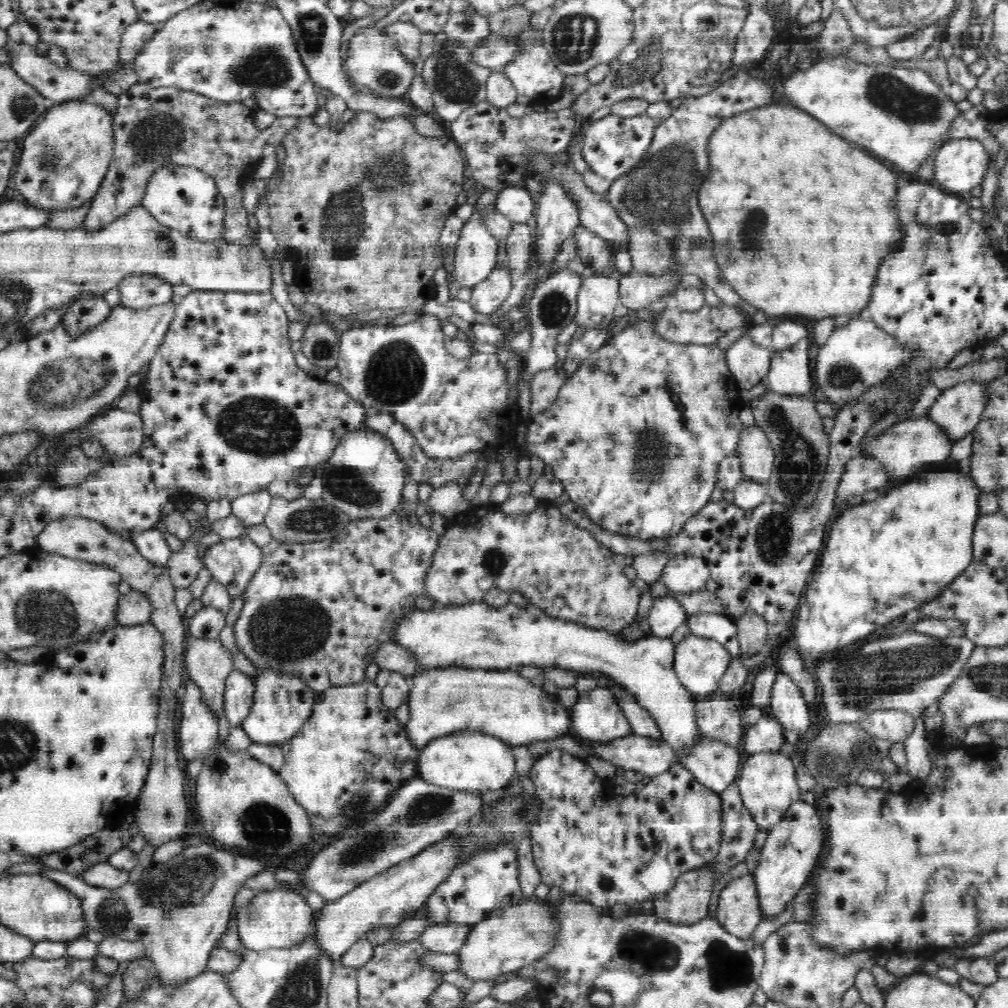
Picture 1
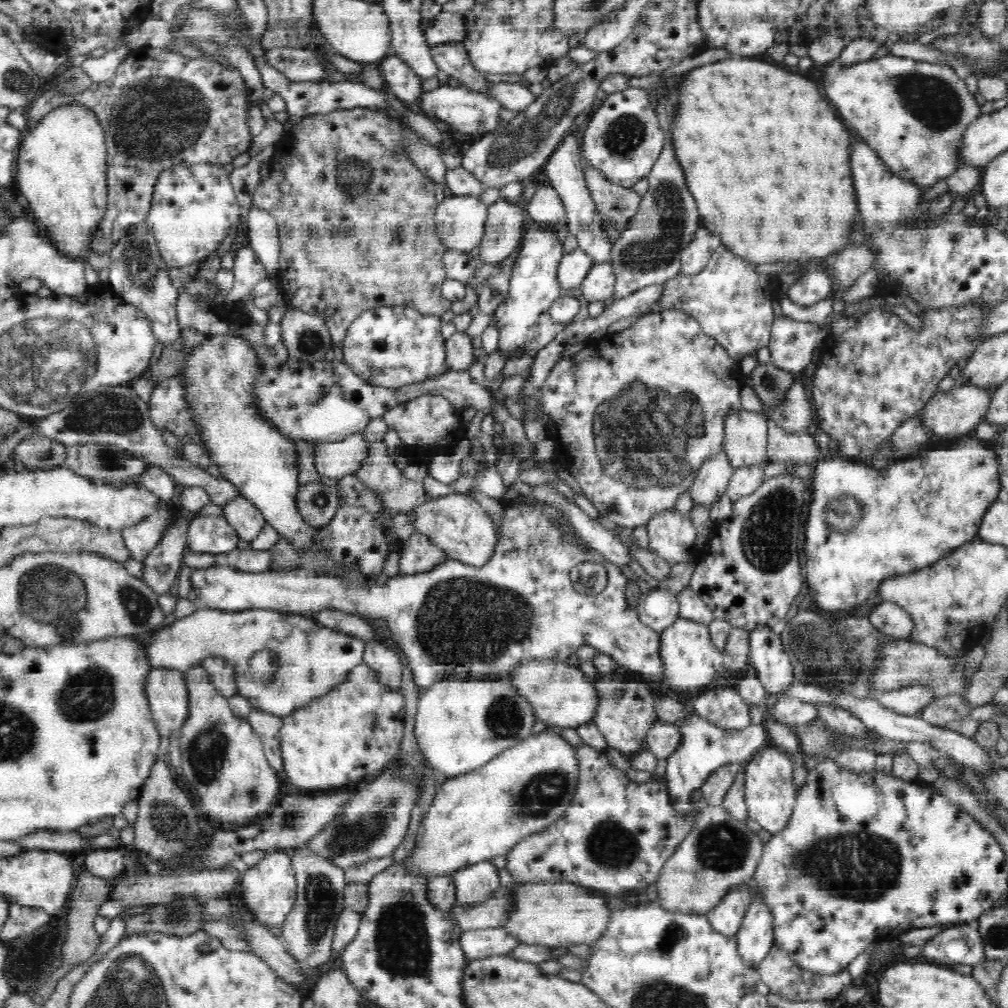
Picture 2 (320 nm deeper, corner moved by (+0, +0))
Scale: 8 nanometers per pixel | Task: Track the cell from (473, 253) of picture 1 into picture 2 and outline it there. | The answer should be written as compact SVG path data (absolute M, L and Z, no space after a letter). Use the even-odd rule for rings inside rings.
M451 195L437 204L435 219L442 244L458 254L468 254L481 243L488 206L476 195Z

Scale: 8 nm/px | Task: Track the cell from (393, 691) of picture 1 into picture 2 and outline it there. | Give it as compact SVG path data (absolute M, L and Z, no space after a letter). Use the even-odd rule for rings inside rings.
M378 642L365 644L363 662L377 674L377 678L385 687L400 690L402 686L402 664L398 651Z

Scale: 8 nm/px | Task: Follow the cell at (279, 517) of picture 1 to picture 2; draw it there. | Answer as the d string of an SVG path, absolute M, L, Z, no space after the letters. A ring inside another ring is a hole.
M321 482L300 485L296 503L298 513L306 524L311 527L324 526L338 512L337 488L330 488Z

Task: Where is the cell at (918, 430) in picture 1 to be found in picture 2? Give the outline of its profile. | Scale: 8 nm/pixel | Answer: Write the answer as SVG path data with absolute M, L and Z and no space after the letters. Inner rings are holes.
M961 383L947 392L938 390L936 394L925 404L918 414L920 424L923 429L930 428L936 436L956 436L960 434L970 435L972 428L976 429L984 420L984 414L990 410L990 400L992 400L990 391L982 390L982 387L966 386Z

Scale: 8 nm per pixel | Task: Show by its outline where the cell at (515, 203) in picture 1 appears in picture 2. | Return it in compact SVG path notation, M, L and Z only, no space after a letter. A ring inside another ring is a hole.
M542 181L536 184L536 191L526 206L526 217L546 226L554 226L565 231L566 209L558 191Z

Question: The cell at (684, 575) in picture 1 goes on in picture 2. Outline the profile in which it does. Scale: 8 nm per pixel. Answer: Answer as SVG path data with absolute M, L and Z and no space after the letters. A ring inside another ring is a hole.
M662 511L661 514L654 515L646 523L646 530L649 536L649 549L656 551L661 558L670 566L684 564L693 560L693 553L699 546L697 542L697 530L690 519L690 511L681 514L679 511Z

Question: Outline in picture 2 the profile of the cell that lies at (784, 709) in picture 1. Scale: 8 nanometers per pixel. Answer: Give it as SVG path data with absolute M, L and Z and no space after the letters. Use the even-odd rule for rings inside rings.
M778 630L749 631L749 664L755 668L755 676L773 699L795 680L791 660L785 653Z

